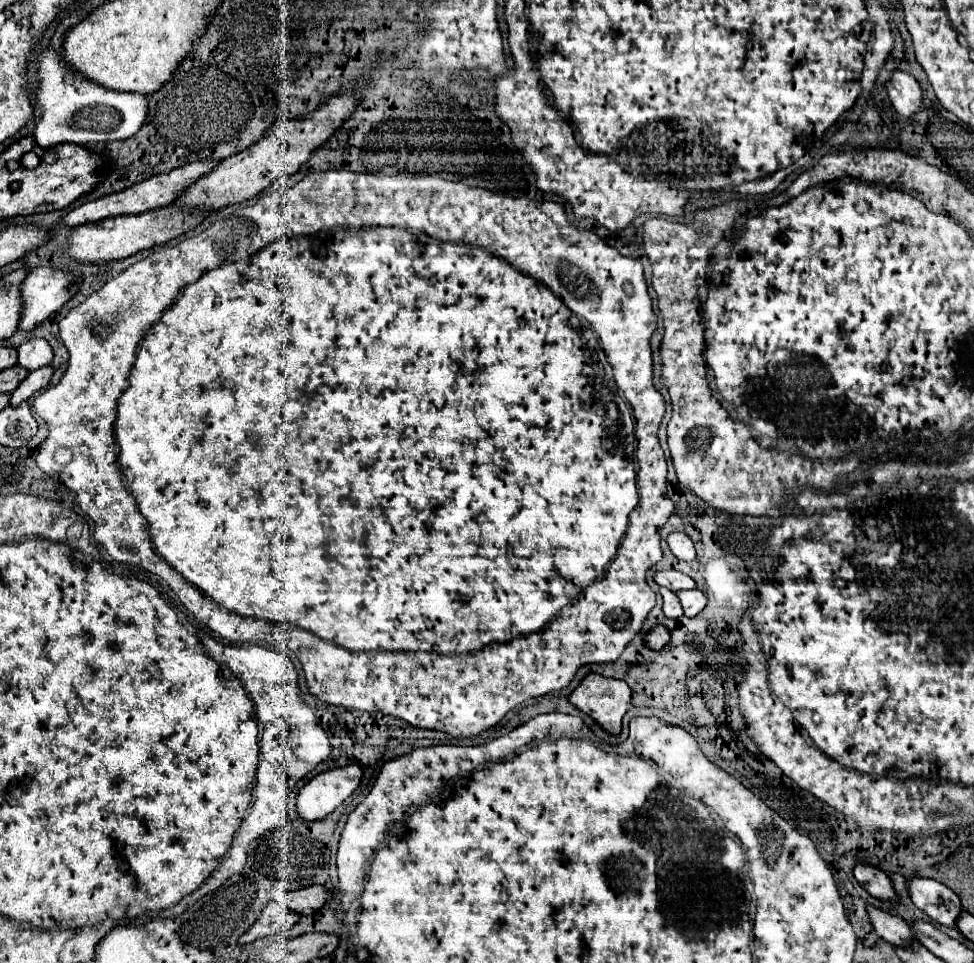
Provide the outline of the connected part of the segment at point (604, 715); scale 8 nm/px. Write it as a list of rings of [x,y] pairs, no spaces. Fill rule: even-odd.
[[[588,673],[568,699],[610,735],[620,733],[622,717],[632,707],[630,687],[624,681],[602,677],[598,673]]]

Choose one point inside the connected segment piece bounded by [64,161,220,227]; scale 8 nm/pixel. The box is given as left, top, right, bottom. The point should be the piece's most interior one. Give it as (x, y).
(159, 191)

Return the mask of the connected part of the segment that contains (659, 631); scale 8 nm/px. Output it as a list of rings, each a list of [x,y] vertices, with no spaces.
[[[658,625],[658,627],[654,627],[652,631],[648,631],[646,633],[646,637],[644,637],[644,643],[646,643],[646,647],[650,647],[650,649],[662,649],[666,643],[670,641],[670,631],[668,631],[668,627],[664,627],[664,625]]]

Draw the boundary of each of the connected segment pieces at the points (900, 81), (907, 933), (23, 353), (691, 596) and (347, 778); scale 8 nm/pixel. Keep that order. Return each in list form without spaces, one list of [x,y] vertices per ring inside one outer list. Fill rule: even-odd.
[[[894,71],[892,81],[886,83],[886,91],[890,95],[894,109],[902,117],[912,117],[924,105],[924,93],[922,93],[918,81],[910,73]]]
[[[870,905],[866,909],[868,909],[868,917],[870,917],[874,931],[884,941],[888,941],[892,945],[908,945],[914,941],[908,923],[900,915],[890,915],[890,913],[874,907],[874,905]]]
[[[28,339],[18,347],[18,365],[28,371],[52,363],[52,347],[46,339]]]
[[[700,589],[678,591],[676,595],[678,595],[678,599],[680,599],[680,605],[682,605],[686,617],[696,617],[696,615],[706,607],[706,595],[704,595]]]
[[[358,763],[318,773],[298,793],[298,813],[306,821],[330,815],[360,785],[362,769]]]

